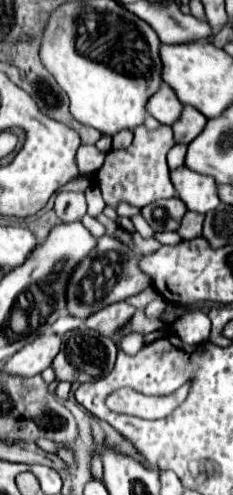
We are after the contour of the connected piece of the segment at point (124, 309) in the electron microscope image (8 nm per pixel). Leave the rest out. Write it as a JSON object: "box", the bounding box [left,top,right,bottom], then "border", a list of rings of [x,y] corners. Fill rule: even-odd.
{"box":[86,303,134,337],"border":[[[112,303],[108,307],[104,307],[102,311],[96,311],[94,315],[90,315],[86,319],[86,327],[112,337],[116,329],[120,329],[122,325],[126,325],[126,321],[134,315],[134,307],[130,307],[130,303]]]}

